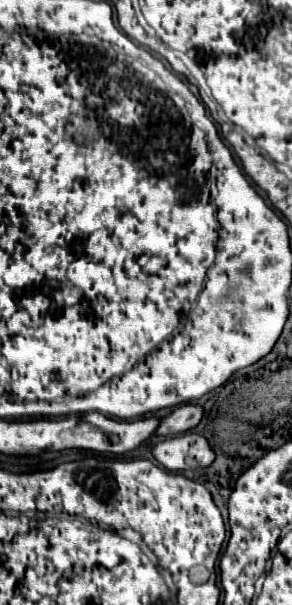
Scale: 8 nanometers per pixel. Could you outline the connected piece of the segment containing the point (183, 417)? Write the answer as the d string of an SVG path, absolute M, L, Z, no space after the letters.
M180 405L170 415L160 419L158 431L154 431L154 435L168 437L168 435L184 433L198 425L198 421L202 419L202 413L204 413L204 409L198 405Z

